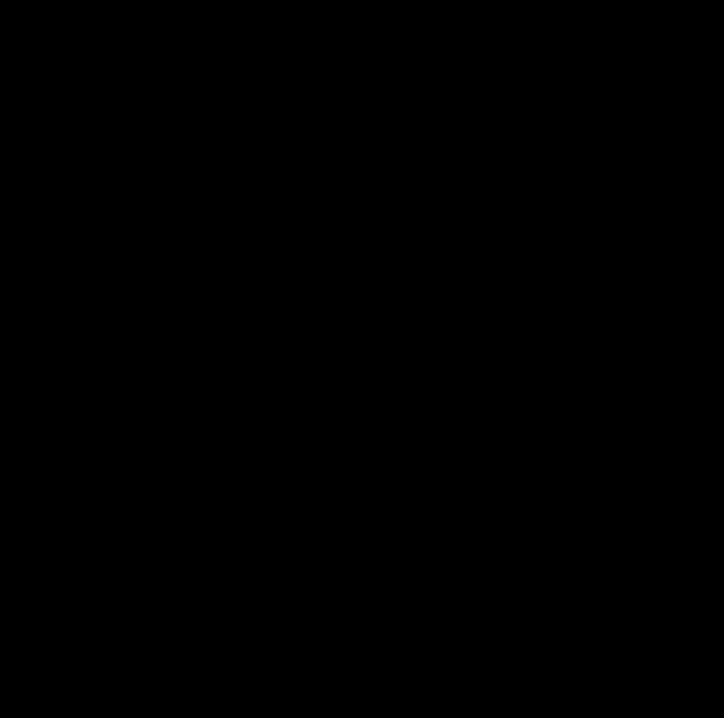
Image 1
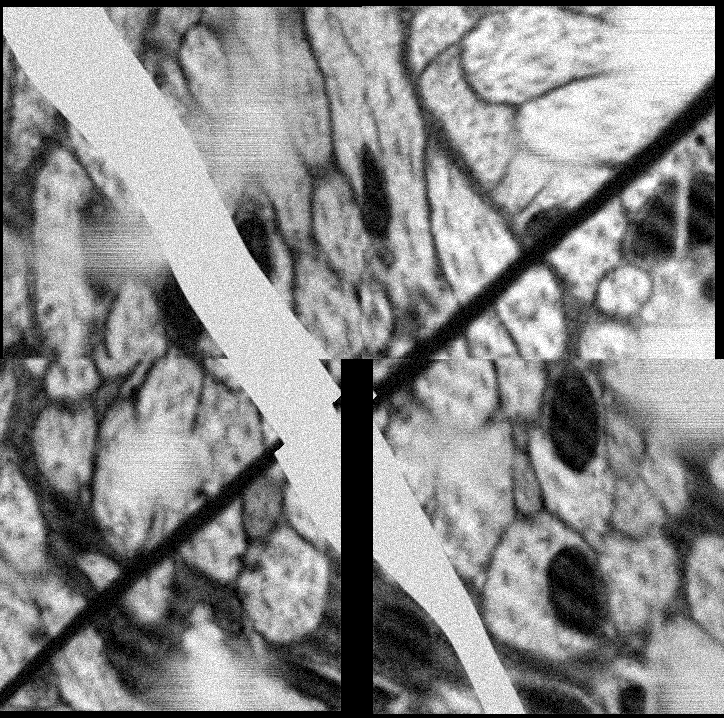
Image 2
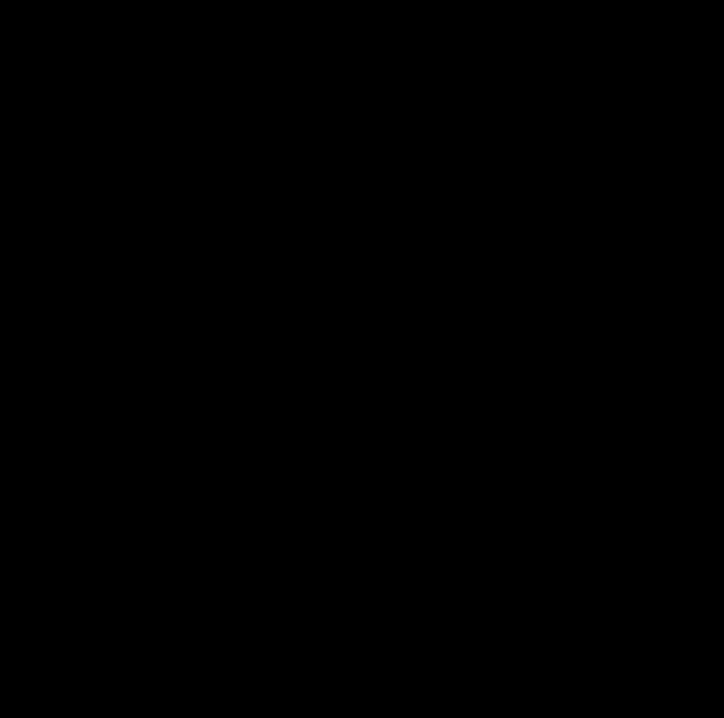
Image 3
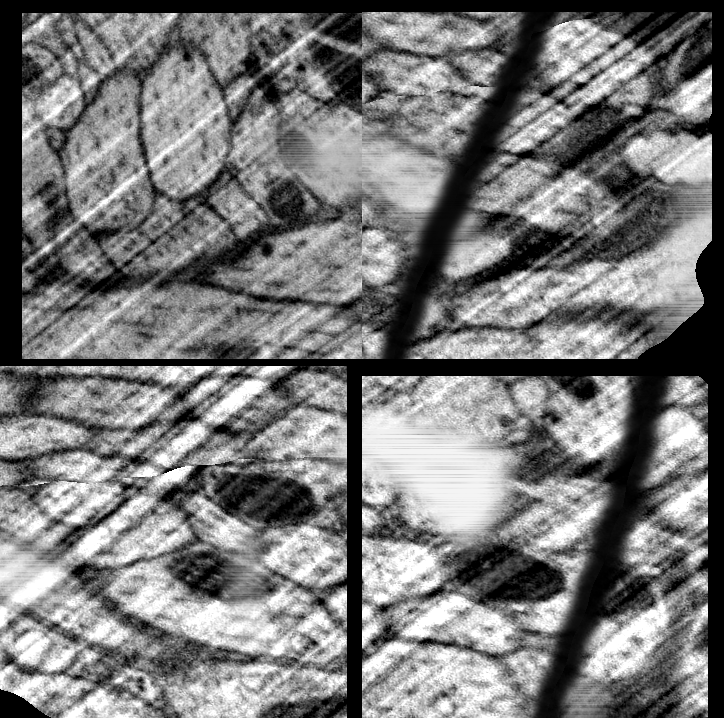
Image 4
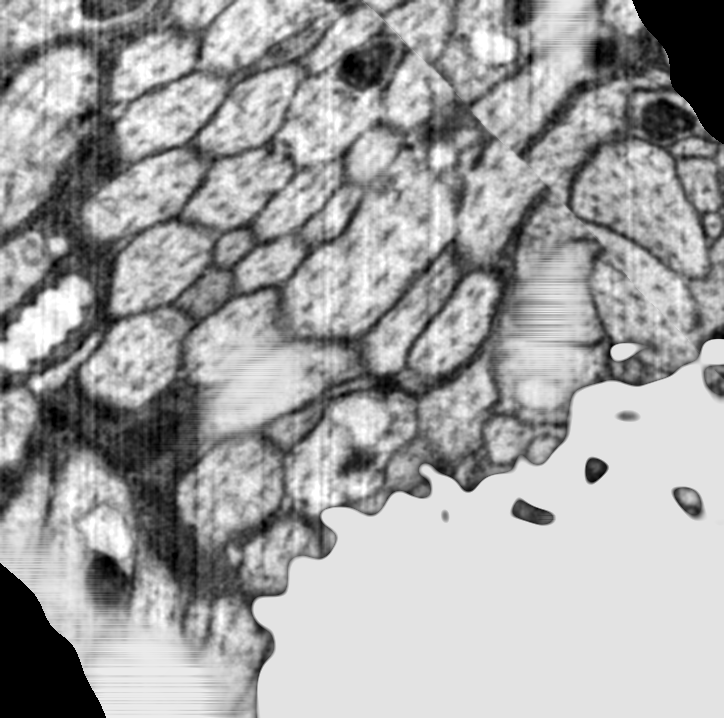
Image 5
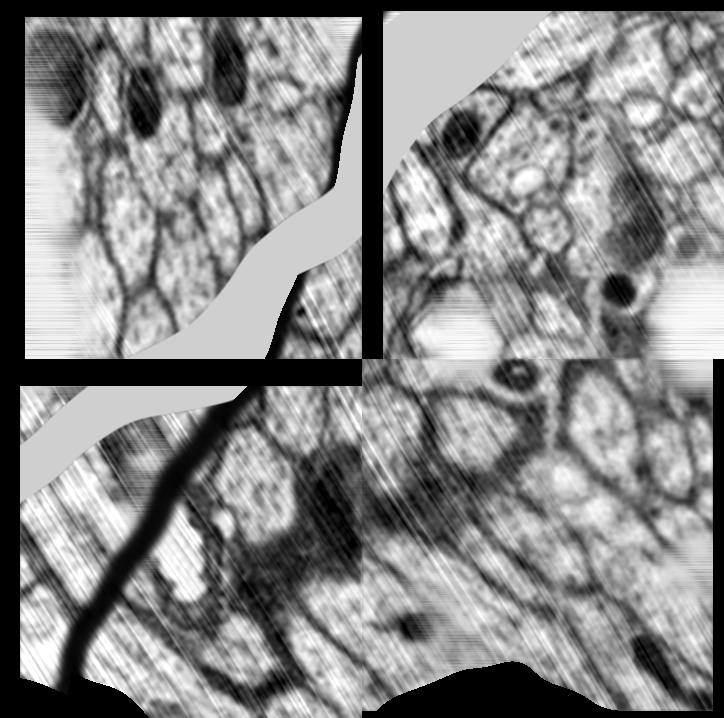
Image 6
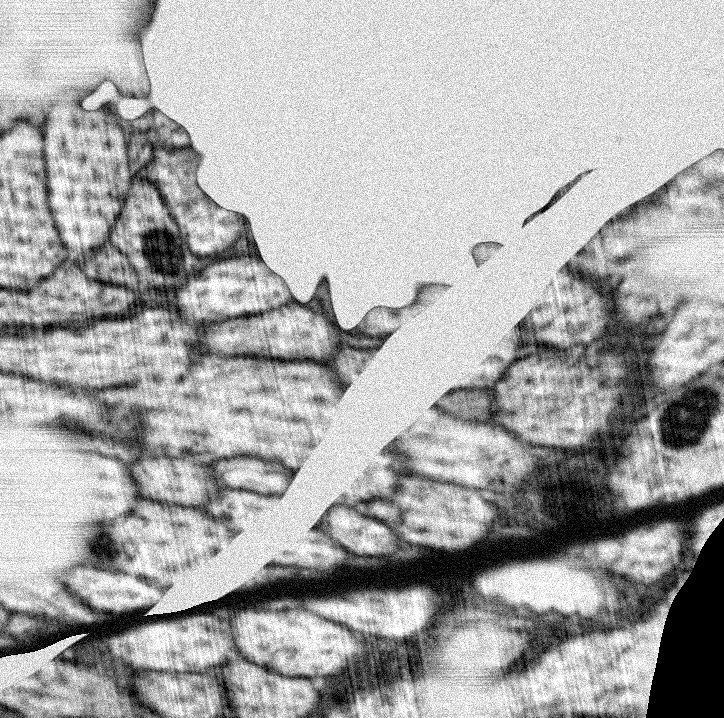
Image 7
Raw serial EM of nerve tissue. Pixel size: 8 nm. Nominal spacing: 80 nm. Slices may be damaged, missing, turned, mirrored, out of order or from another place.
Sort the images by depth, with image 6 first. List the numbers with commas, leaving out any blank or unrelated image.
6, 5, 7, 2, 4

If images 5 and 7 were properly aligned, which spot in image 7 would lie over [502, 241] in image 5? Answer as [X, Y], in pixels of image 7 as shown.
[127, 321]

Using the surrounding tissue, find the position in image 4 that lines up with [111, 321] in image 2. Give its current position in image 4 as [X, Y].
[276, 581]

